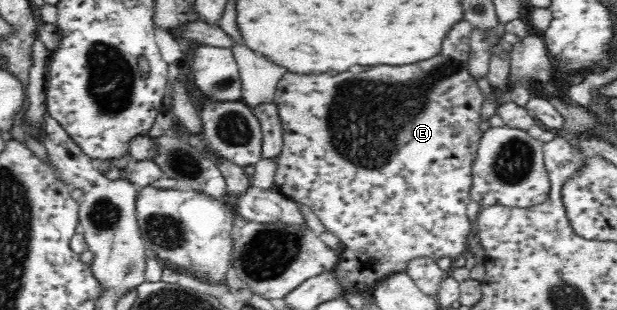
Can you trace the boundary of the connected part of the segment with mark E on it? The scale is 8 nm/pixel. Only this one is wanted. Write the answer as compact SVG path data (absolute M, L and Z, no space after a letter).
M464 19L460 23L462 25L456 27L456 31L448 35L448 39L444 39L444 49L440 51L440 55L428 61L412 63L410 67L372 67L370 71L360 71L360 73L342 71L299 75L289 72L286 76L282 76L276 85L274 100L279 105L280 118L283 120L282 128L285 133L281 157L274 176L275 189L306 205L320 223L338 237L342 244L342 254L338 261L338 278L344 282L348 292L374 288L376 283L388 274L405 273L407 261L416 256L438 259L464 254L468 236L475 231L474 224L467 216L467 206L470 201L471 165L478 151L480 137L482 137L480 131L477 131L477 124L480 123L483 97L475 75L468 69L471 55L469 37L472 25Z

